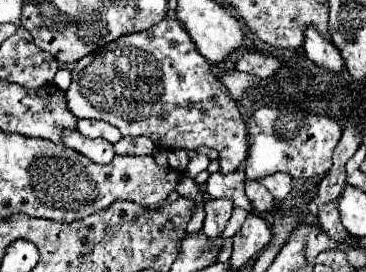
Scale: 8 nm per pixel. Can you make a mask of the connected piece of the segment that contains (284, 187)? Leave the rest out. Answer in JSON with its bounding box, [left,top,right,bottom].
[260,174,292,200]

